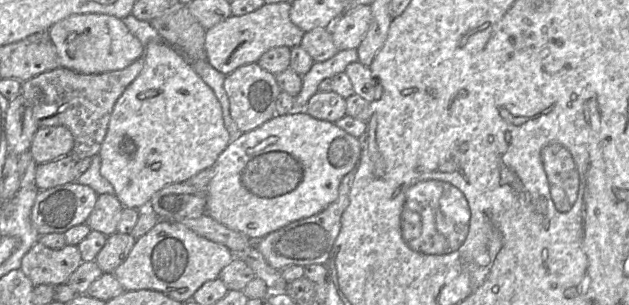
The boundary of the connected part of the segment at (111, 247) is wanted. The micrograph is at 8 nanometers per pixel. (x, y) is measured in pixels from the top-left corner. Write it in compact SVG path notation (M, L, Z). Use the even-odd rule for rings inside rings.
M115 232L108 236L104 247L95 258L103 274L113 273L126 260L135 243L136 239L130 234Z

